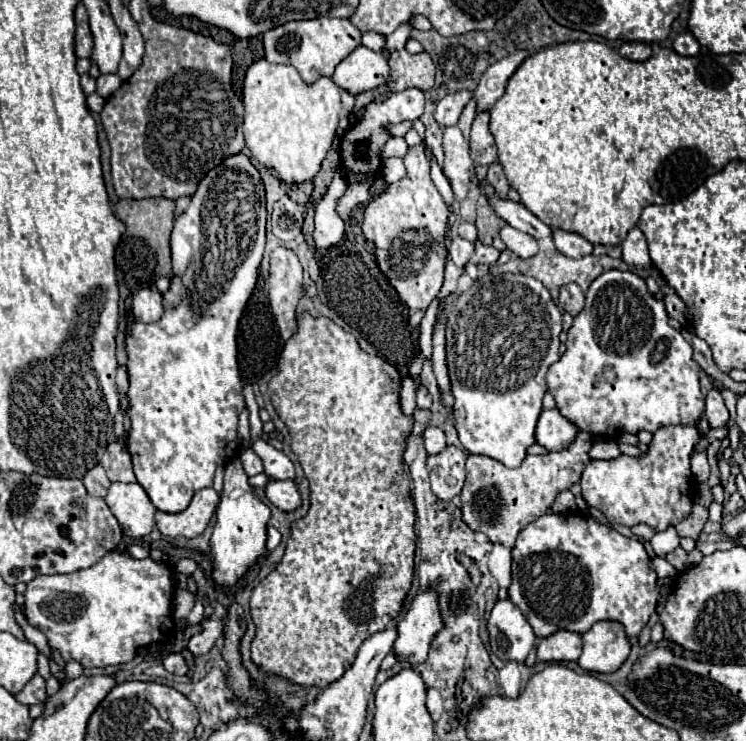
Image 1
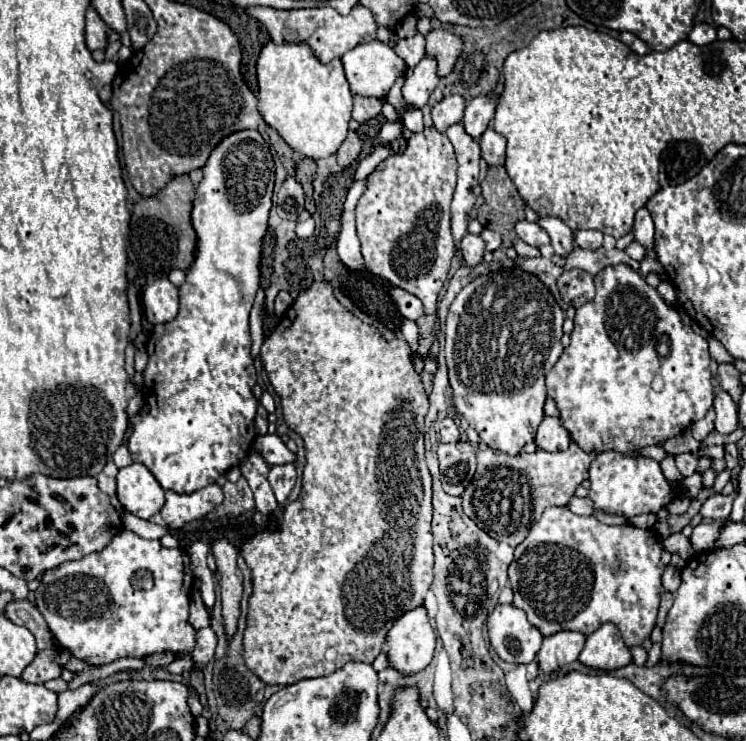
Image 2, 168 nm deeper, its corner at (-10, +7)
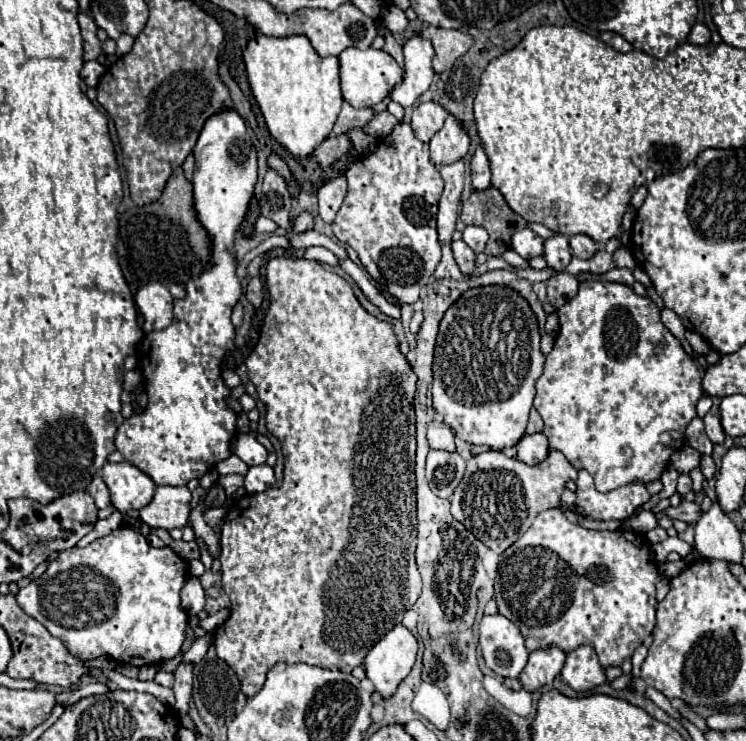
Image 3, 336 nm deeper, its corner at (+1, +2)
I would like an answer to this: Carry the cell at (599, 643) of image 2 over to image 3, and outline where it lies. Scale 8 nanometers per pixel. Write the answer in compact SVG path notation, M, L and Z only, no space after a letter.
M582 645L566 655L566 665L560 673L560 679L578 693L590 691L590 689L606 683L606 675L604 675L602 665L598 663L596 651L586 645Z

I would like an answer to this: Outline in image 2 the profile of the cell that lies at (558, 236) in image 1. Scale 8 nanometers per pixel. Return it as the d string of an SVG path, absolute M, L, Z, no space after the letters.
M577 230L575 232L575 244L581 248L597 250L603 244L603 234L599 230Z

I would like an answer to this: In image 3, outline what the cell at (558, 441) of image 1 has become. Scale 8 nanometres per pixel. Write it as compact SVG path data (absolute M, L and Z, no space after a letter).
M534 433L534 435L526 435L516 443L516 451L518 451L518 461L526 463L526 465L538 465L540 461L546 459L548 455L548 439L542 433Z

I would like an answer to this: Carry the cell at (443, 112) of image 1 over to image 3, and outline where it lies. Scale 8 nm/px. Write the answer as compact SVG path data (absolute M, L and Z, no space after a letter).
M430 101L430 103L420 103L420 105L414 109L414 113L412 113L410 125L412 125L412 129L414 129L414 135L416 135L420 141L428 143L428 141L432 139L432 135L434 135L436 131L440 131L440 127L444 125L444 119L446 119L446 117L448 117L448 113L446 113L446 109L444 109L440 103L434 103L434 101Z

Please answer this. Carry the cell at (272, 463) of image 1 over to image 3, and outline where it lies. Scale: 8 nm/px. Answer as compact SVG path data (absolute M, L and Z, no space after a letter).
M240 433L234 439L234 455L238 455L248 467L252 467L252 465L262 465L268 457L268 451L264 445L256 441L256 437Z

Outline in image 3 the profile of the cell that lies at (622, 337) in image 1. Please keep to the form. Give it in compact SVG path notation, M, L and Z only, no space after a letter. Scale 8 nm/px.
M582 281L580 287L578 287L576 297L572 301L568 301L566 305L558 307L556 315L558 315L558 321L560 321L560 329L558 329L558 335L556 335L556 341L554 341L554 349L546 355L544 373L536 381L536 399L534 399L534 407L544 419L544 431L542 433L548 437L550 447L562 451L566 455L566 459L576 469L586 469L594 477L596 489L600 493L608 493L608 491L612 491L616 487L622 487L622 485L628 485L628 483L644 483L644 485L648 485L650 481L660 479L662 471L670 465L672 453L682 449L686 425L696 417L696 403L704 395L704 391L702 391L702 375L700 375L698 367L694 365L692 357L688 357L688 353L682 349L682 343L660 321L660 309L648 297L636 295L632 291L632 287L622 285L622 283Z

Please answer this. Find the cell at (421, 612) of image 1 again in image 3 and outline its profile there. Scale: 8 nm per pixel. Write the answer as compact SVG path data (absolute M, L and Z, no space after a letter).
M396 625L390 633L386 633L386 637L382 637L364 657L364 669L366 669L366 677L374 683L376 693L382 699L390 699L396 693L398 683L410 673L414 661L416 661L416 653L418 653L418 643L416 637L402 625Z

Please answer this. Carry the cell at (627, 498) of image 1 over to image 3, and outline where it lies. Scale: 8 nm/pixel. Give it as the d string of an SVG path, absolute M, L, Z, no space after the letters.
M586 469L578 471L576 479L576 507L580 513L594 521L624 521L632 515L642 503L650 499L650 493L644 485L630 483L610 493L598 493L594 481Z

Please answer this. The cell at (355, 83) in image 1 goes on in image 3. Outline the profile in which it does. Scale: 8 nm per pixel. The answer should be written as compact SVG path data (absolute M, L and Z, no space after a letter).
M350 47L338 55L340 59L340 79L342 79L342 97L352 107L374 107L380 103L400 81L402 81L402 67L386 53L378 49L356 49Z

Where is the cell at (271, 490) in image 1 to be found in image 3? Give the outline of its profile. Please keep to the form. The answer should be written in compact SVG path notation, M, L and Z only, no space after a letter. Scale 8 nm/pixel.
M256 465L250 467L248 473L244 475L244 489L248 493L262 493L270 487L274 487L276 479L274 479L274 471L268 465Z

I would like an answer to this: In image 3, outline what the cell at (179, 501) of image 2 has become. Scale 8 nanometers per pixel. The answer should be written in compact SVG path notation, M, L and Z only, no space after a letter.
M156 487L154 499L140 509L140 519L148 527L162 527L168 531L174 527L182 529L188 523L190 499L188 487Z

